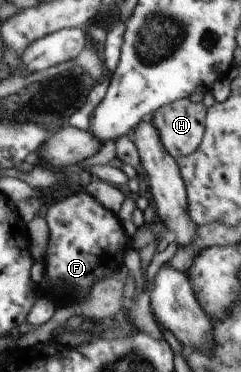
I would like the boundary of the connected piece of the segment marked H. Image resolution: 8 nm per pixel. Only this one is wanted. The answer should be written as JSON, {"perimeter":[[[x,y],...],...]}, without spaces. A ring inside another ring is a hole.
{"perimeter":[[[188,98],[165,104],[150,116],[161,143],[175,161],[198,148],[204,130],[205,112],[202,103],[190,102]]]}

